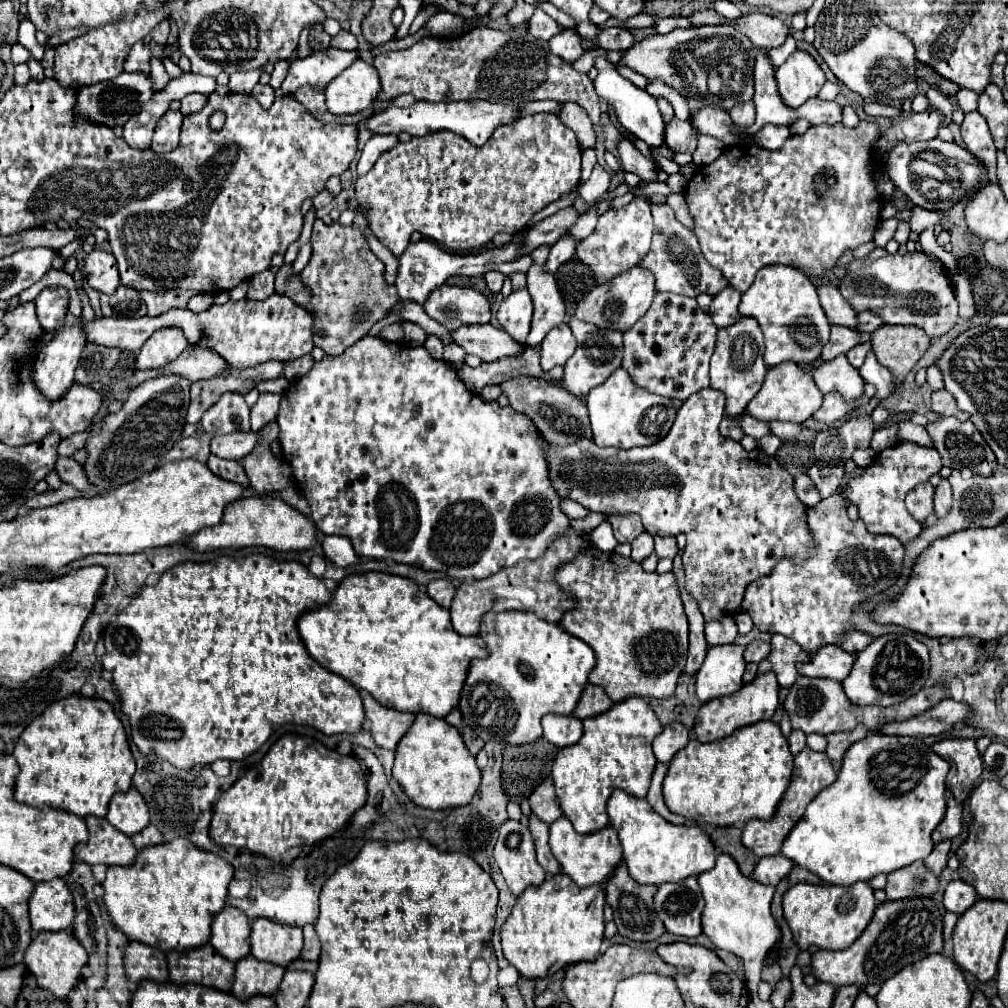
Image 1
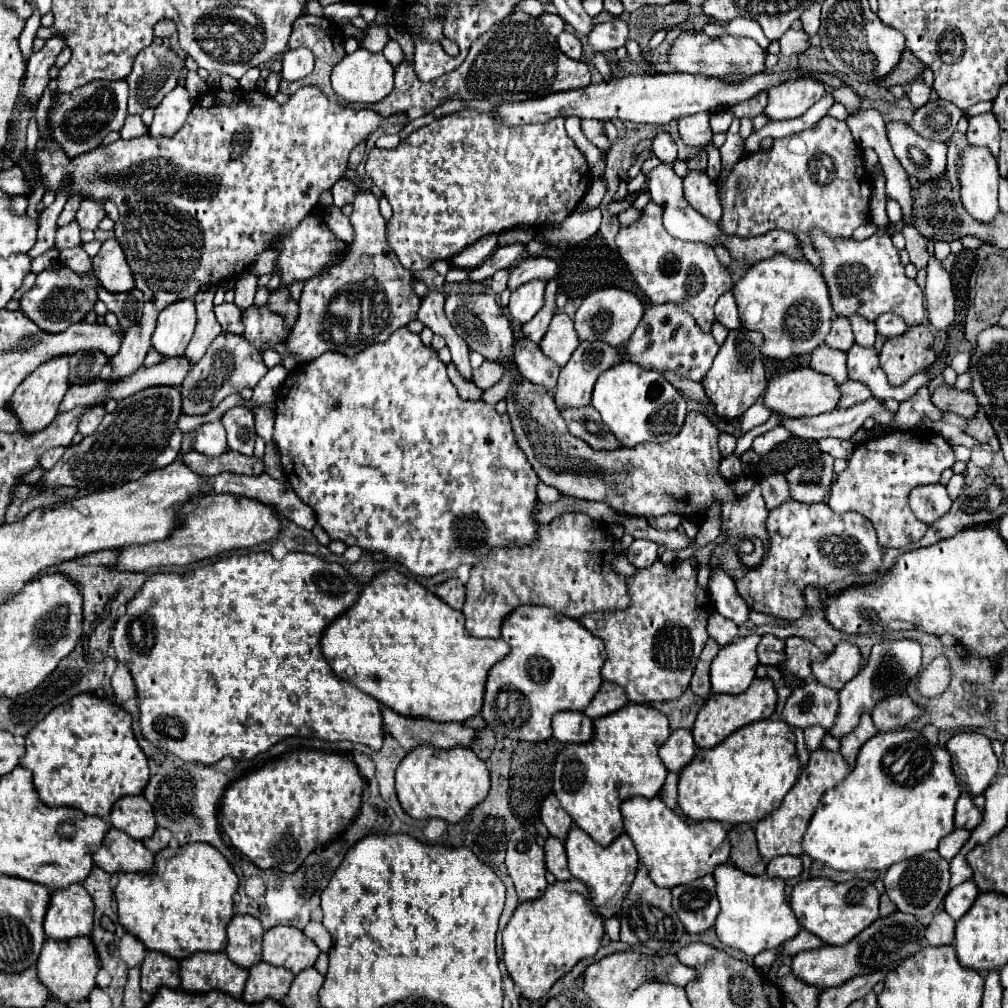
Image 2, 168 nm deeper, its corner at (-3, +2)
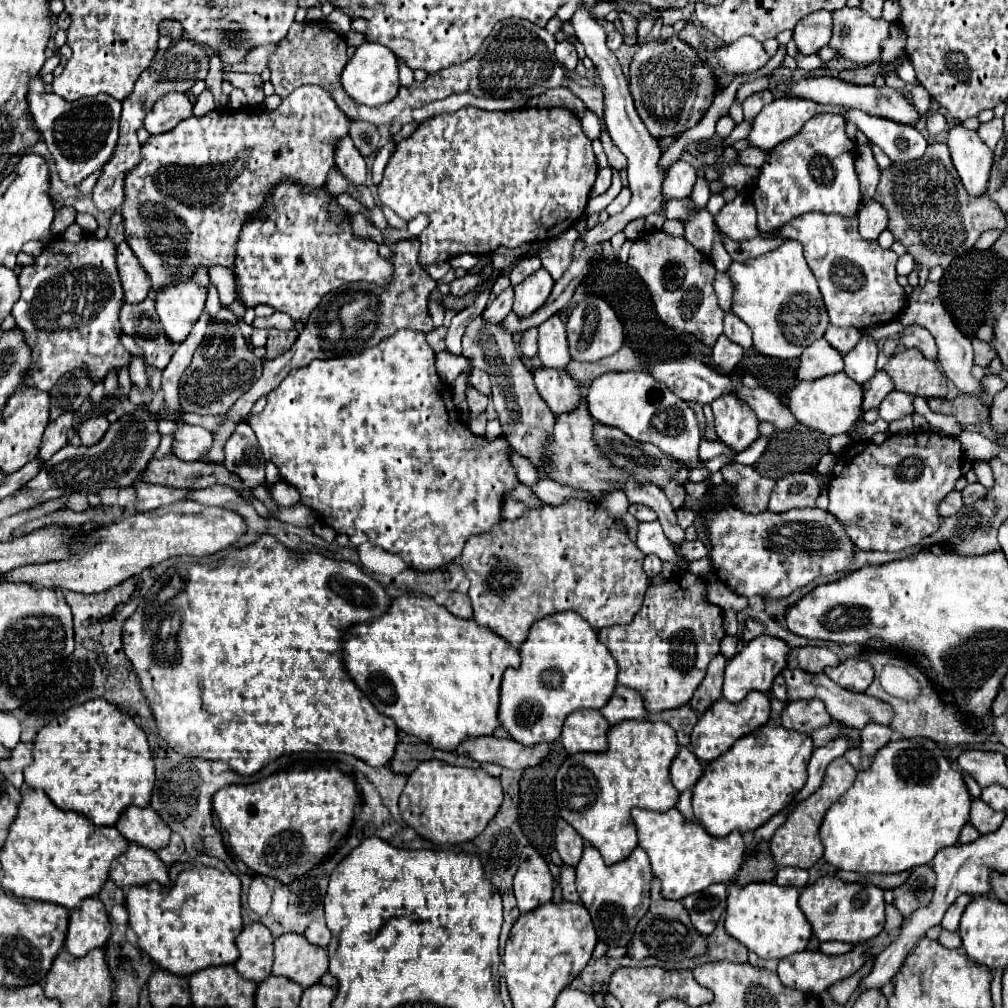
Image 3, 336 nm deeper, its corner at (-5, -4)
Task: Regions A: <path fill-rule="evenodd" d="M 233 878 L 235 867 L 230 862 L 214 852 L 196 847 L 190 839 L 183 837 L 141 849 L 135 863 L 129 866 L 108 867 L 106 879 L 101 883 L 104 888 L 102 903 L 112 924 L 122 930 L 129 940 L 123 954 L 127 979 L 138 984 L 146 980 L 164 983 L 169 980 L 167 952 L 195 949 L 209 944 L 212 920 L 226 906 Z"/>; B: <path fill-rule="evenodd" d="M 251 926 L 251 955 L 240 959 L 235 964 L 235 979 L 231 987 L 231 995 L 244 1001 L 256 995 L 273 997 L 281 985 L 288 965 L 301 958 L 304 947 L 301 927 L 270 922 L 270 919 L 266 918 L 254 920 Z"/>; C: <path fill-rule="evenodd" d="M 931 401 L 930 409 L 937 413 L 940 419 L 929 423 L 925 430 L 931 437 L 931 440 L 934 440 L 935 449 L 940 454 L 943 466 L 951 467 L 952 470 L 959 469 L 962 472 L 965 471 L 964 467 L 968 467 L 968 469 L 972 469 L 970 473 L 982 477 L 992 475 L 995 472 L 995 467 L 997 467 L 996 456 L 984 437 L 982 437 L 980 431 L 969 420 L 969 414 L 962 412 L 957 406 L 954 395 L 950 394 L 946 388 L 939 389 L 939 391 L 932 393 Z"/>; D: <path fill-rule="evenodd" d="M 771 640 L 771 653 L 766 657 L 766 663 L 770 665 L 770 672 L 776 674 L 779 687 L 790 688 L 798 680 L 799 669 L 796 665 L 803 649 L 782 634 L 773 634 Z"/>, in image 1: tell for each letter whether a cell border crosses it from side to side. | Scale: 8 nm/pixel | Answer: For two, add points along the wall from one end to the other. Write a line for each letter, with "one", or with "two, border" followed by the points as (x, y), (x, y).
A: two, border (129, 942), (131, 940), (143, 942), (158, 948), (166, 954)
B: two, border (251, 953), (259, 960), (278, 964), (285, 969)
C: two, border (940, 418), (953, 415), (959, 419), (968, 420)
D: one

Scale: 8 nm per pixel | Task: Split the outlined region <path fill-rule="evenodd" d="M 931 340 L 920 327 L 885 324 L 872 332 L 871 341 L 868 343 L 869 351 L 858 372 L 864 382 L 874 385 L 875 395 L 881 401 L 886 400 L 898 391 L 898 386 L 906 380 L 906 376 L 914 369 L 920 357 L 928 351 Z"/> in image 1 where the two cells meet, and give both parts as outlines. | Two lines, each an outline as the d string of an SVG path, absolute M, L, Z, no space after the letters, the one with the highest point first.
M885 324L872 332L868 345L878 363L892 373L895 386L900 386L928 351L931 340L920 327Z
M869 347L863 365L858 369L860 376L864 382L871 383L875 387L875 395L881 401L892 397L898 391L898 386L895 386L892 373L878 363L875 353Z

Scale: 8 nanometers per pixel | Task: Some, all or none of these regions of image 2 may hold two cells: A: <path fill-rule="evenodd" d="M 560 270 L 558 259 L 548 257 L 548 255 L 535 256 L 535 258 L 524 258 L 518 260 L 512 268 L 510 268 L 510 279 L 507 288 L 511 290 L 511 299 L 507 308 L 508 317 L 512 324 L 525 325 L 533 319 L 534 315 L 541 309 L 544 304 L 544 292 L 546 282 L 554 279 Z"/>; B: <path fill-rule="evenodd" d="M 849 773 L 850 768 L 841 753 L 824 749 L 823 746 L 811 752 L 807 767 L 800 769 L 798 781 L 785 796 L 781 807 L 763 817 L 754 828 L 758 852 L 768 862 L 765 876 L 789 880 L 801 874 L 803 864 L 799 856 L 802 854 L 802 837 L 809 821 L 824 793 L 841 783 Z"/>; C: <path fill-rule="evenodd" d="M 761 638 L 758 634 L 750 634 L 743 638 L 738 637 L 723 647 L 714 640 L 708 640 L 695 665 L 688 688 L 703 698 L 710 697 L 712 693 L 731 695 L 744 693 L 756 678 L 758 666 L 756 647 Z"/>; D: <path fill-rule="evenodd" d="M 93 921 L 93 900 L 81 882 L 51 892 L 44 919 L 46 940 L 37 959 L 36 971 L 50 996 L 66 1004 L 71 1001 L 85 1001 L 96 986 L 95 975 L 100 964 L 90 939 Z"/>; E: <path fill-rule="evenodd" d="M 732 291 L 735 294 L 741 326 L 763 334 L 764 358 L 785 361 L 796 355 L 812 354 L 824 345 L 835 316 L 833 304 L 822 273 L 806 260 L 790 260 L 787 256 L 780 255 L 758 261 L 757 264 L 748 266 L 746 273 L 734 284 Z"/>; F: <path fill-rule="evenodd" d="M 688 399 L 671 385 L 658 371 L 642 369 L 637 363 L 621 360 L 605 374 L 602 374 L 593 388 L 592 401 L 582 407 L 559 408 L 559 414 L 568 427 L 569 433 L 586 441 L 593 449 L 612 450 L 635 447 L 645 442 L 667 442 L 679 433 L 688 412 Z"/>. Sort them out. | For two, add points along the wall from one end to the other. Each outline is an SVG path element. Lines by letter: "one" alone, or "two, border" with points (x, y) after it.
A: two, border (545, 282), (542, 279), (529, 280), (520, 284), (511, 292)
B: two, border (798, 856), (783, 854), (773, 856), (767, 861)
C: two, border (720, 647), (709, 665), (709, 688), (712, 692)
D: two, border (89, 936), (79, 935), (62, 939), (46, 938)
E: one
F: two, border (590, 403), (599, 414), (602, 422), (622, 446)

